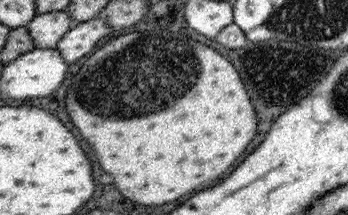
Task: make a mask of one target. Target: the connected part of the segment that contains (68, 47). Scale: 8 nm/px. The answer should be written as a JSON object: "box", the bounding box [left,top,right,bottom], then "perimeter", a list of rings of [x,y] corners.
{"box":[56,17,113,65],"perimeter":[[[94,17],[82,23],[76,23],[70,28],[56,43],[56,50],[60,52],[60,56],[64,58],[64,62],[72,65],[78,61],[80,57],[92,54],[94,47],[98,45],[98,41],[102,41],[104,37],[110,35],[113,29],[106,26],[106,22],[100,17]]]}

